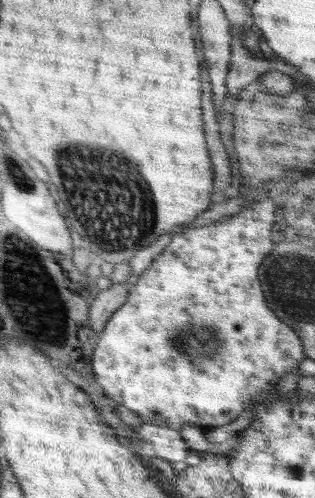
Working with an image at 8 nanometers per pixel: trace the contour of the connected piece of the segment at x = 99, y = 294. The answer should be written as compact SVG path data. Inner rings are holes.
M125 281L122 284L112 284L105 290L96 291L95 298L90 304L90 324L94 332L99 334L114 311L126 302L130 286L130 282Z

